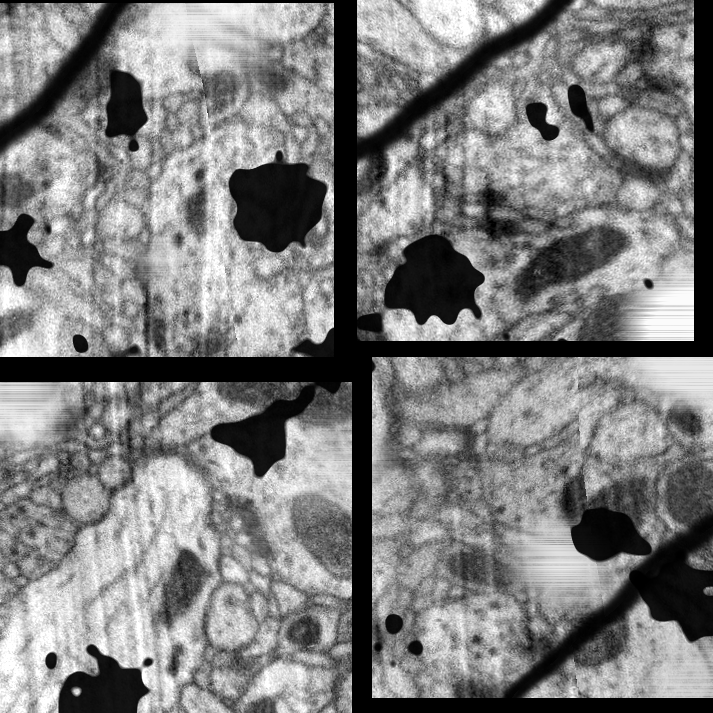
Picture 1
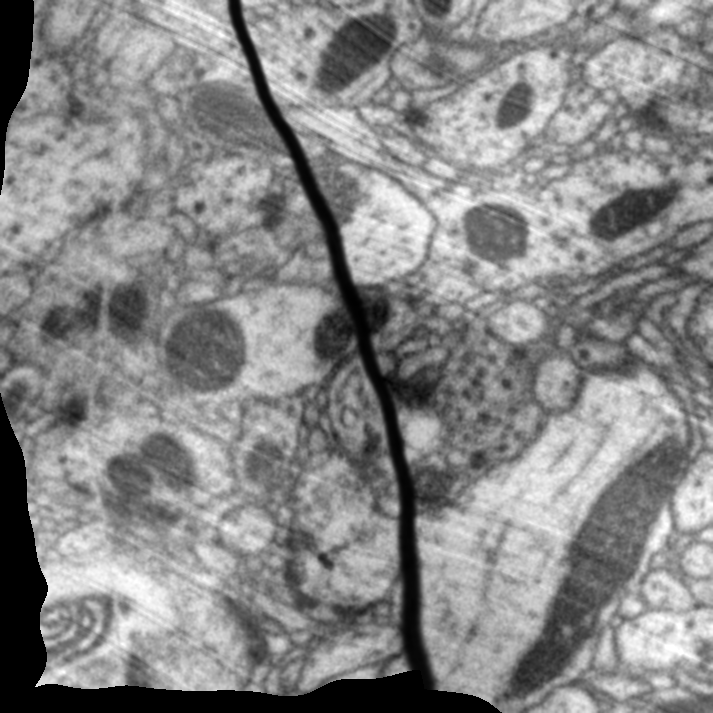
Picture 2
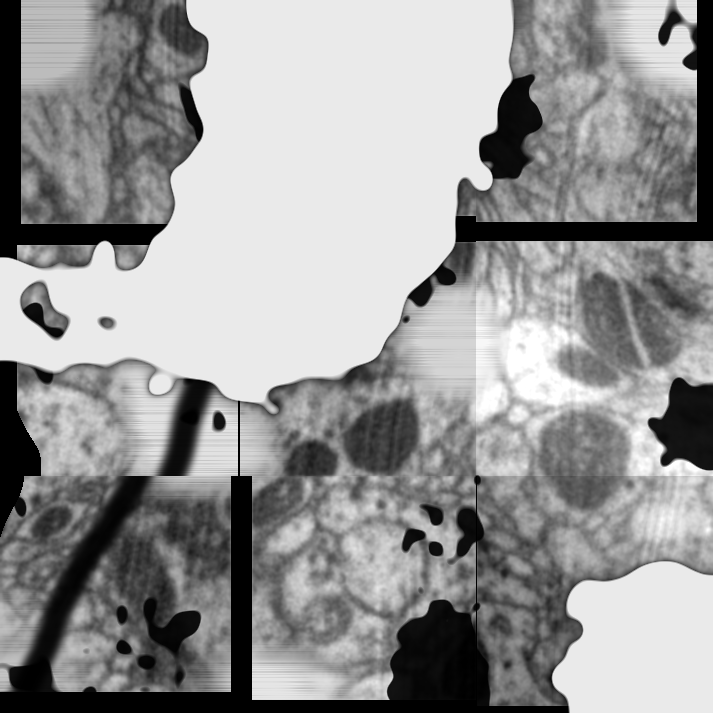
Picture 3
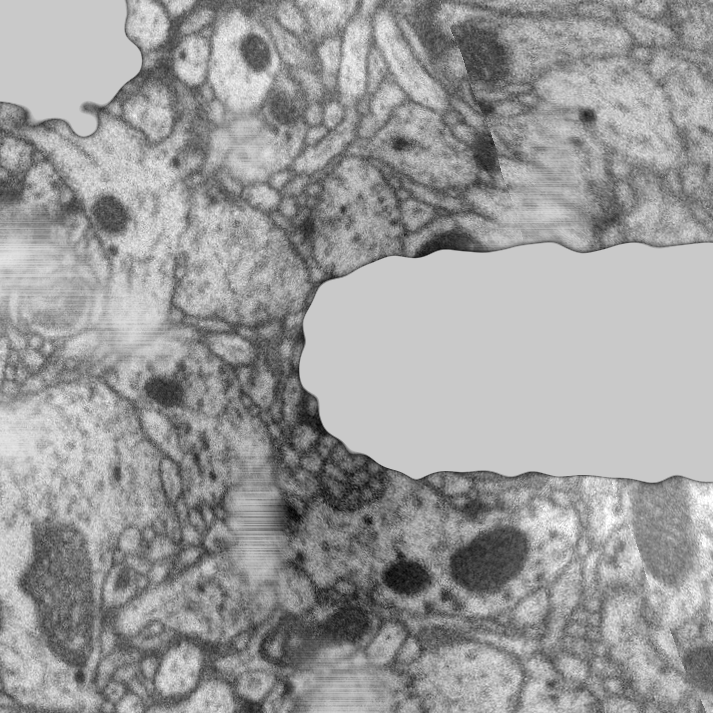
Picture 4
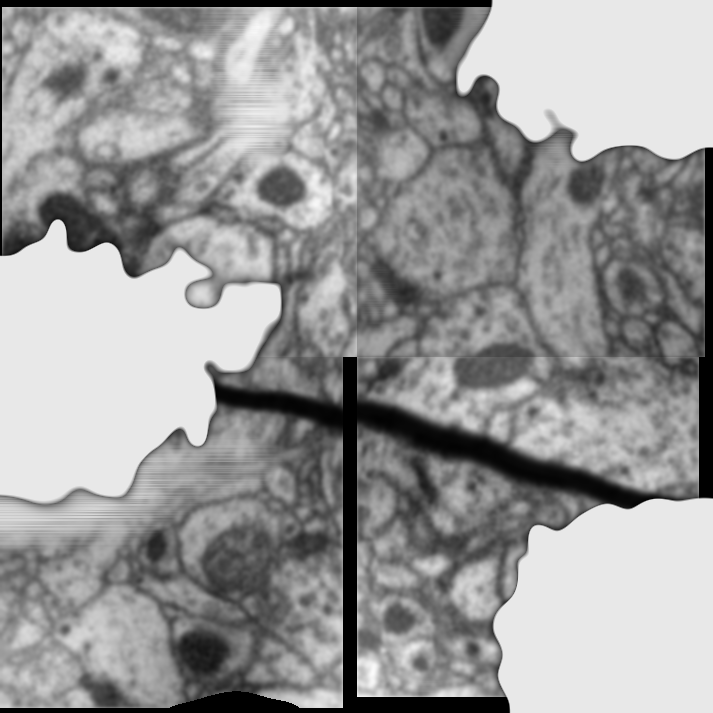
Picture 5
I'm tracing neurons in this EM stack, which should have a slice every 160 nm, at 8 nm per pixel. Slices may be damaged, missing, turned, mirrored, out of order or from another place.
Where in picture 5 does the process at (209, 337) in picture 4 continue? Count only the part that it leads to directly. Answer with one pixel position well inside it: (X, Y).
(363, 355)

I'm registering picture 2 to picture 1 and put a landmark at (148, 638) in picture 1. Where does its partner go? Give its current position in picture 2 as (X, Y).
(611, 526)

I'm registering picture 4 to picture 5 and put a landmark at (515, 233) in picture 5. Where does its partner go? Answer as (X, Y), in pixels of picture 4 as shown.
(175, 267)

